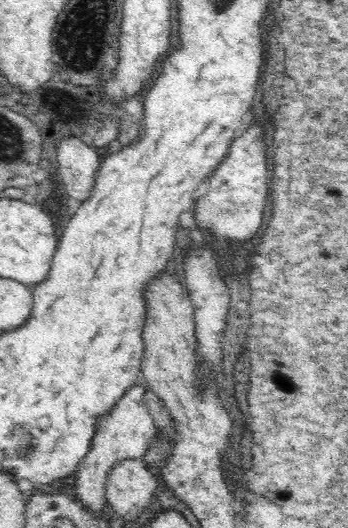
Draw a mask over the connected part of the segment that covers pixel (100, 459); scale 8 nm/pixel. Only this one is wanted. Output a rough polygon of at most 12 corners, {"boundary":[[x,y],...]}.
{"boundary":[[139,381],[96,421],[77,497],[105,505],[107,473],[149,450],[154,419]]}

